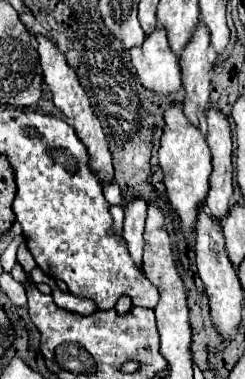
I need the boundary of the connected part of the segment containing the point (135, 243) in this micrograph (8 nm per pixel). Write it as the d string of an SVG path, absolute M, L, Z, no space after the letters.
M132 200L126 208L126 220L124 220L124 232L122 238L126 240L128 252L132 260L136 262L136 268L142 270L142 234L144 234L144 218L146 218L146 202L144 200Z

